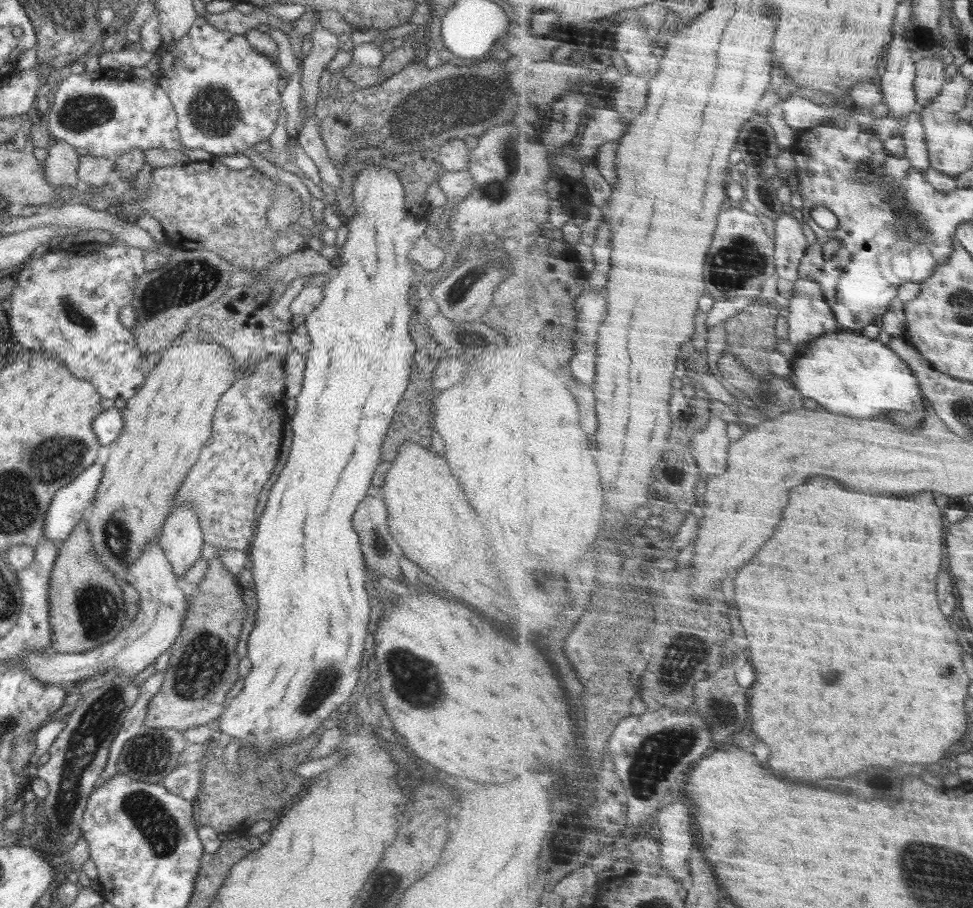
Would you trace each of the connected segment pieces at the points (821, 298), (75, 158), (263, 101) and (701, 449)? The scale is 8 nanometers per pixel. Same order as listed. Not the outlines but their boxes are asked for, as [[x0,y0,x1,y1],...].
[[785,280,843,350],[42,140,80,187],[154,17,281,156],[692,415,732,476]]

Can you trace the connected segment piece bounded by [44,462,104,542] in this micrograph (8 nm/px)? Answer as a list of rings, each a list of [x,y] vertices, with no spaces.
[[[94,462],[72,483],[60,488],[52,498],[46,512],[45,539],[60,541],[69,538],[75,527],[83,520],[84,510],[96,498],[103,478],[104,465]]]

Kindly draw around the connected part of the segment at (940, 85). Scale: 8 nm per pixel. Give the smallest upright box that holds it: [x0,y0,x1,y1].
[914,56,949,108]

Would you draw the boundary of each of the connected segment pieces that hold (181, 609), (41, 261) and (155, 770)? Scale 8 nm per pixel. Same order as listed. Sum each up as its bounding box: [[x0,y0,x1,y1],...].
[[18,540,187,696],[7,241,146,400],[116,727,188,784]]

